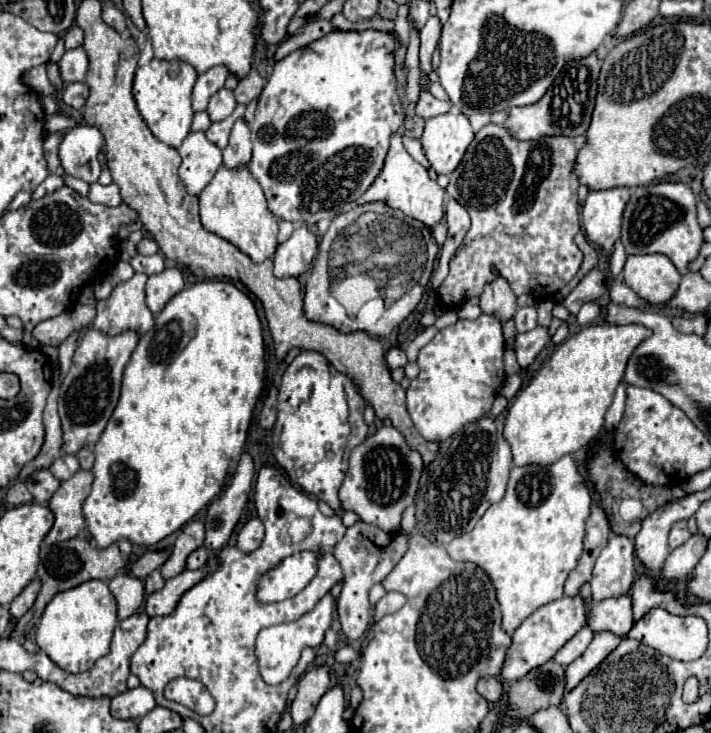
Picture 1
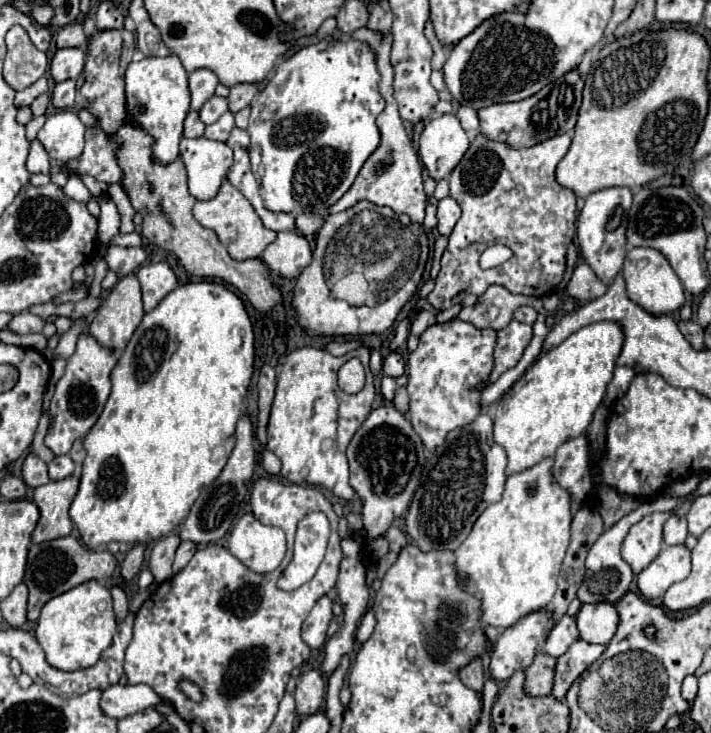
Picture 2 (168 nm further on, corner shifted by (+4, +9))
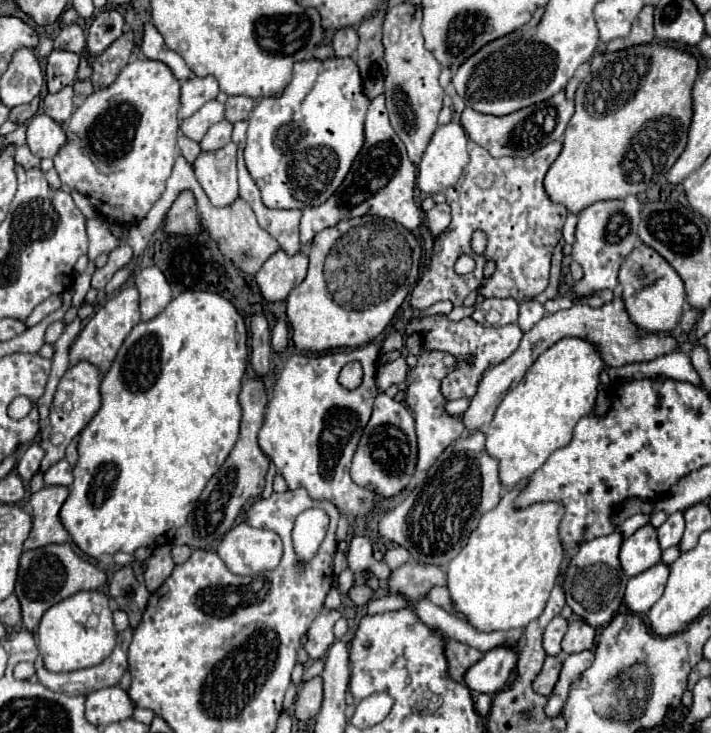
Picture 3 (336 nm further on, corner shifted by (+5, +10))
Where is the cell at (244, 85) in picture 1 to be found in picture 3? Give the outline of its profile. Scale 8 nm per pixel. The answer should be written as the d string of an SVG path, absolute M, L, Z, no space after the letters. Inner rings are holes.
M234 95L228 97L226 101L226 119L230 123L236 123L240 119L248 119L248 113L254 109L254 99L244 97L244 95Z

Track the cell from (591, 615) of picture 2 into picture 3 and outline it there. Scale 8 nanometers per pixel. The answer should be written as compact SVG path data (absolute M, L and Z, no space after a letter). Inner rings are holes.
M576 617L570 623L568 633L564 635L562 651L564 653L580 653L584 649L592 649L594 639L596 639L596 629L592 625L586 625L586 621L582 621L580 617Z

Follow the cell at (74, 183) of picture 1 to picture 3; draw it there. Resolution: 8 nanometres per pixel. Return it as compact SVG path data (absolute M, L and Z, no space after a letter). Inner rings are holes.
M96 217L96 219L88 219L86 221L86 233L88 233L88 241L90 241L90 247L88 247L88 259L90 259L90 265L94 263L94 259L102 253L110 253L112 249L116 249L124 239L116 237L112 231L108 231L108 225L102 217Z

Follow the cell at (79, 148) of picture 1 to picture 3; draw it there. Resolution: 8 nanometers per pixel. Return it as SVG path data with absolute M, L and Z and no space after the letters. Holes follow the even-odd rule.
M46 113L34 115L28 123L28 147L34 155L54 157L68 143L66 125L58 125Z

